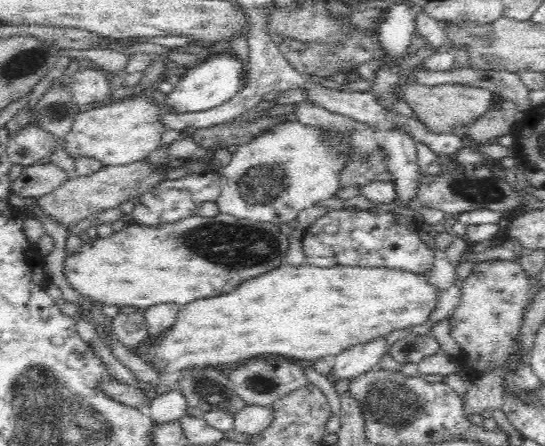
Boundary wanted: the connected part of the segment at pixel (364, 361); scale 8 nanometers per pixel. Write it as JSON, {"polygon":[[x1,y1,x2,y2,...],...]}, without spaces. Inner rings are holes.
{"polygon":[[386,340,380,343,365,344,365,348,352,348,335,356,331,376,336,380,353,380,363,373,375,370,381,357,386,353]]}

